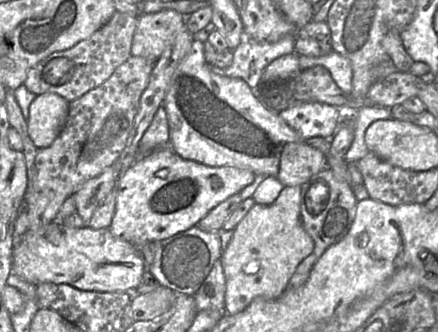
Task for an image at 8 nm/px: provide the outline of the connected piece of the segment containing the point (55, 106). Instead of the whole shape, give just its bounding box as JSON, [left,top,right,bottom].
[28,93,69,149]

